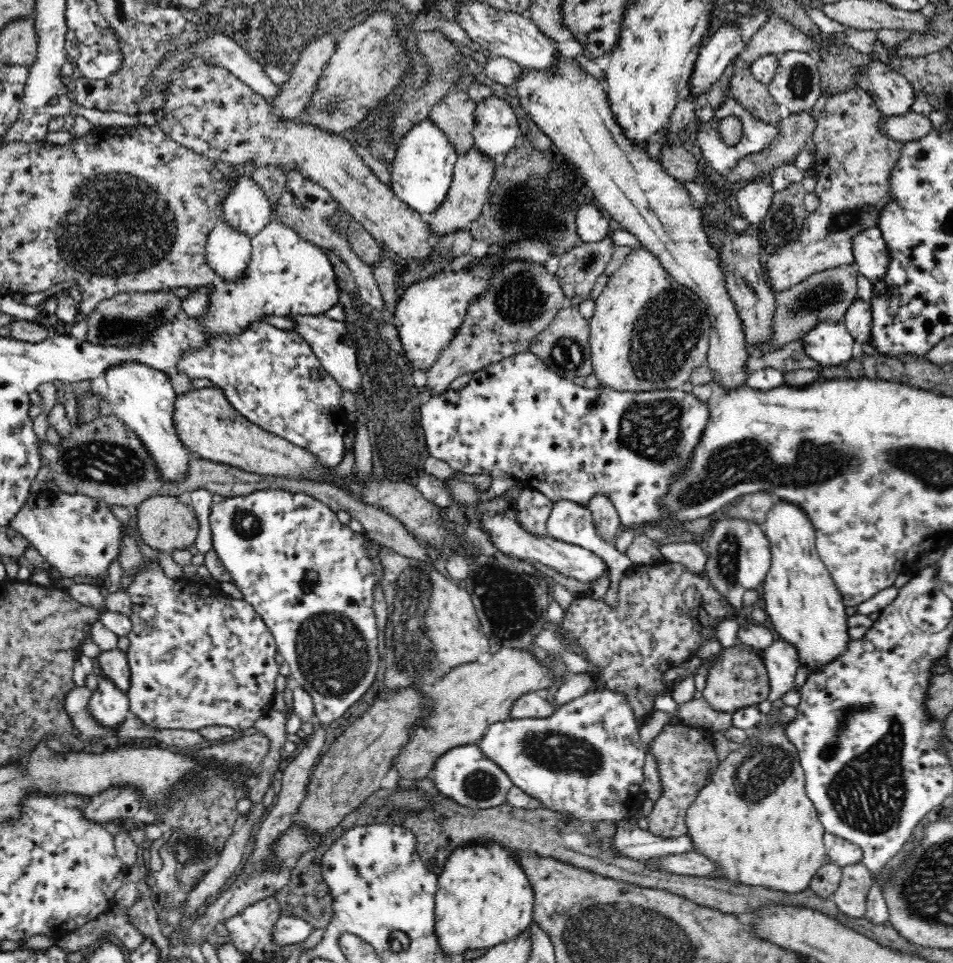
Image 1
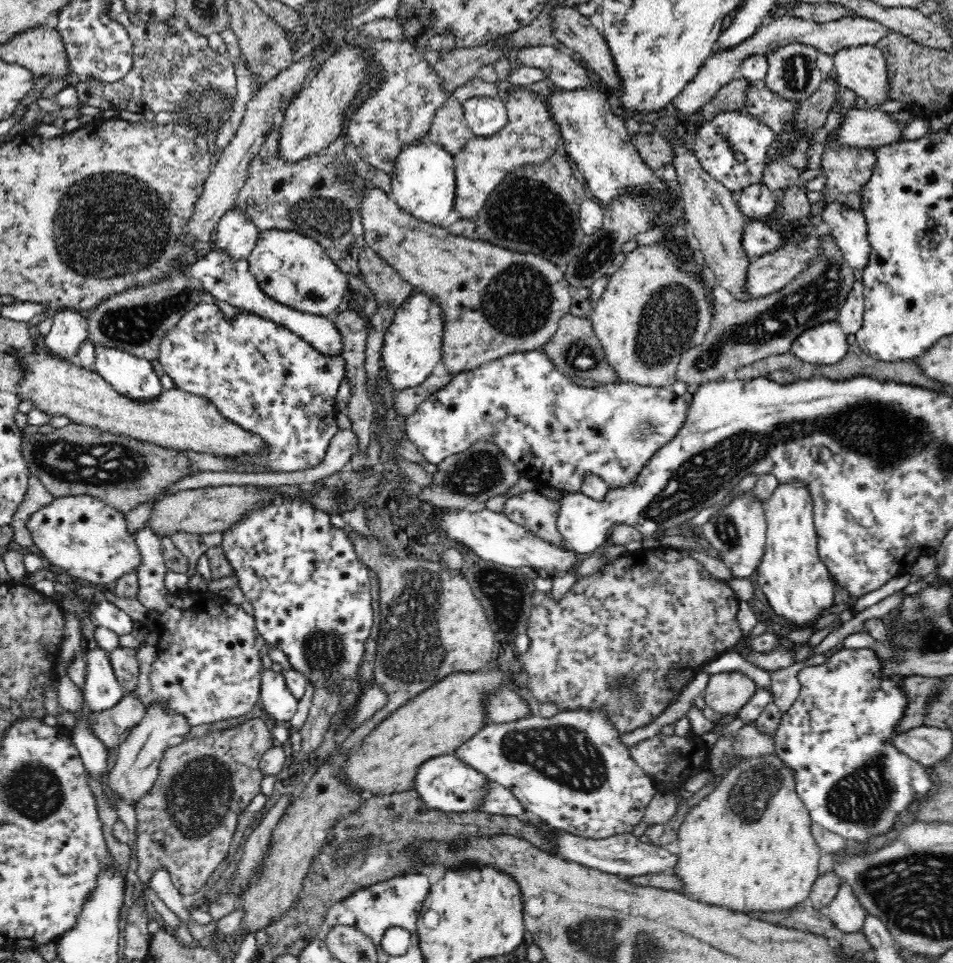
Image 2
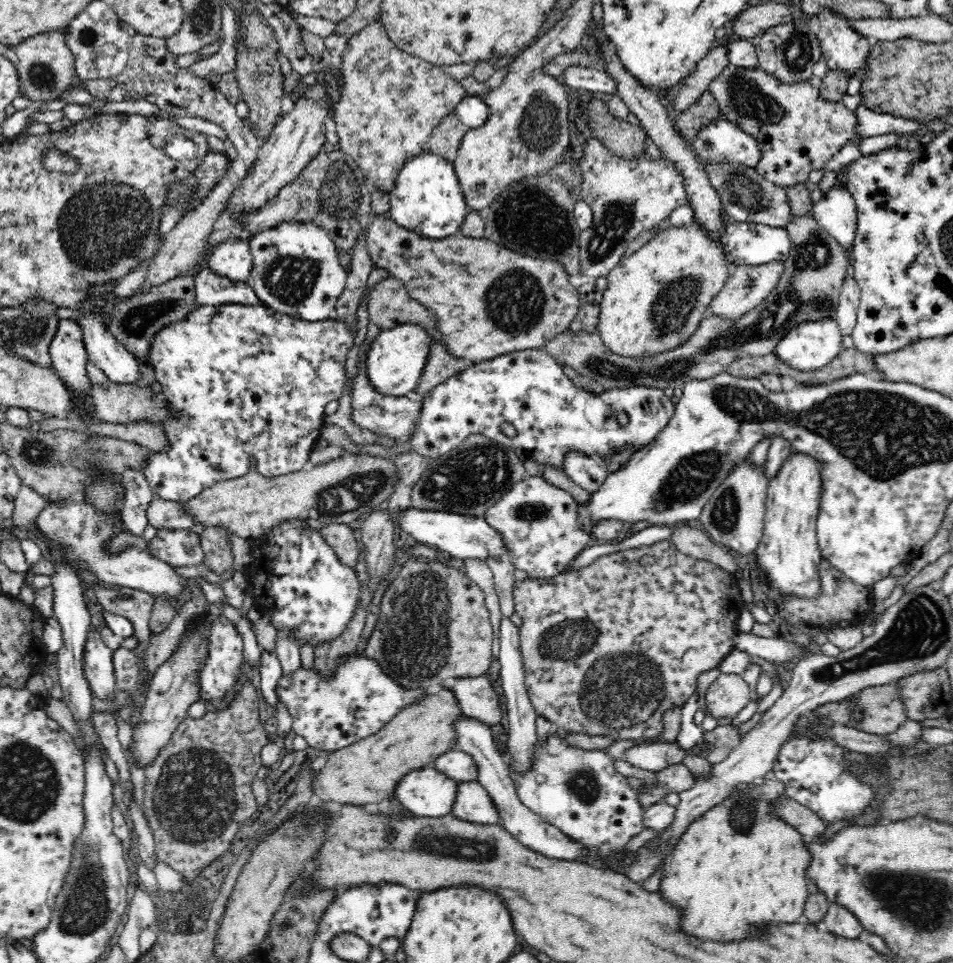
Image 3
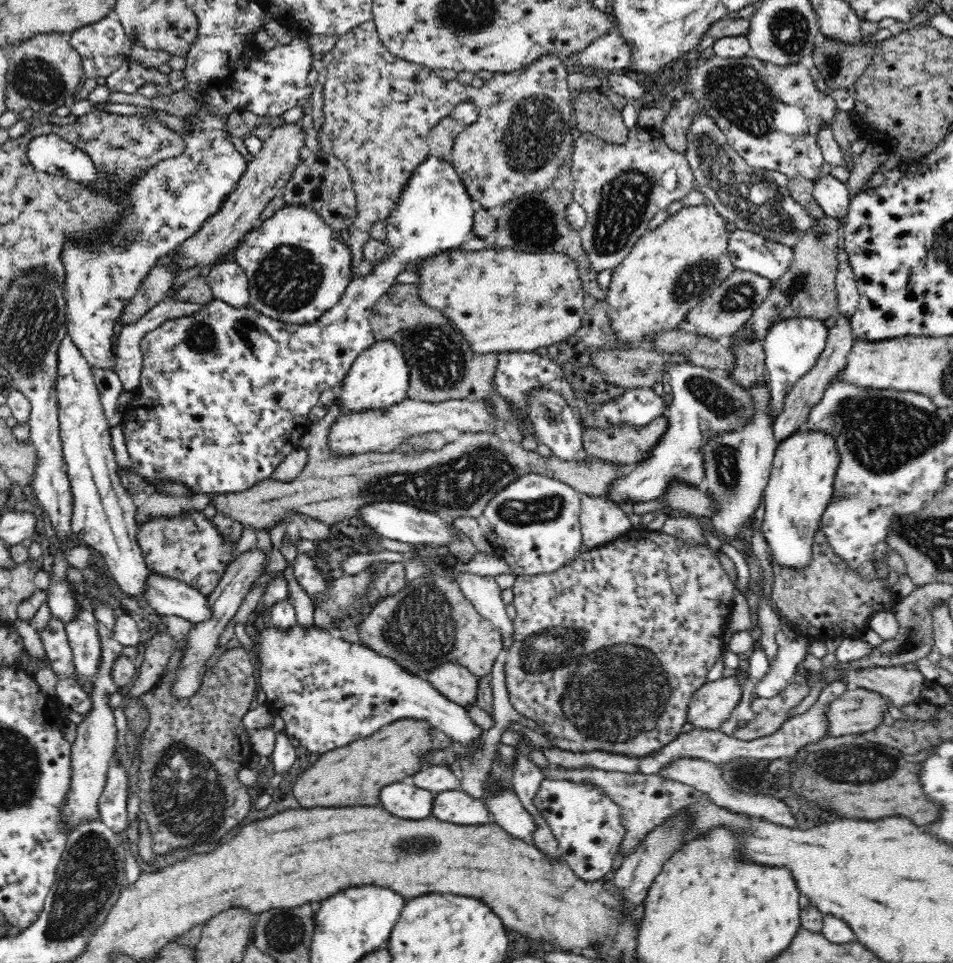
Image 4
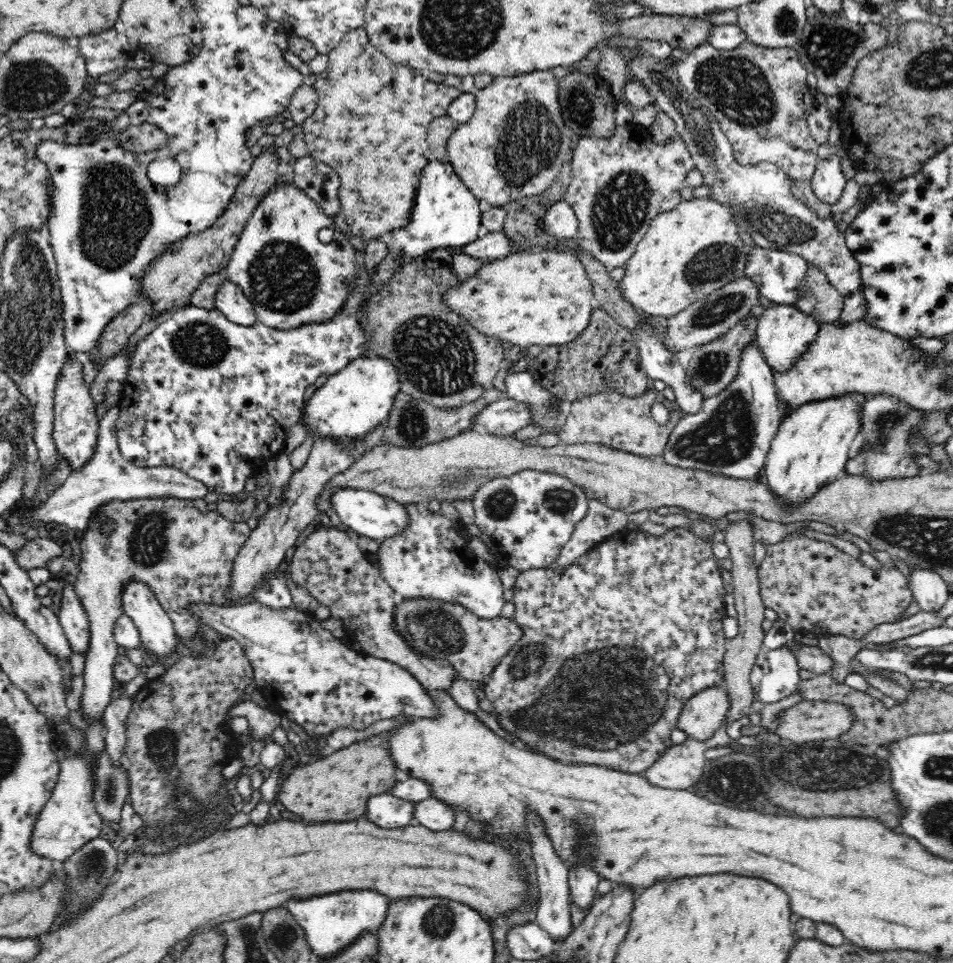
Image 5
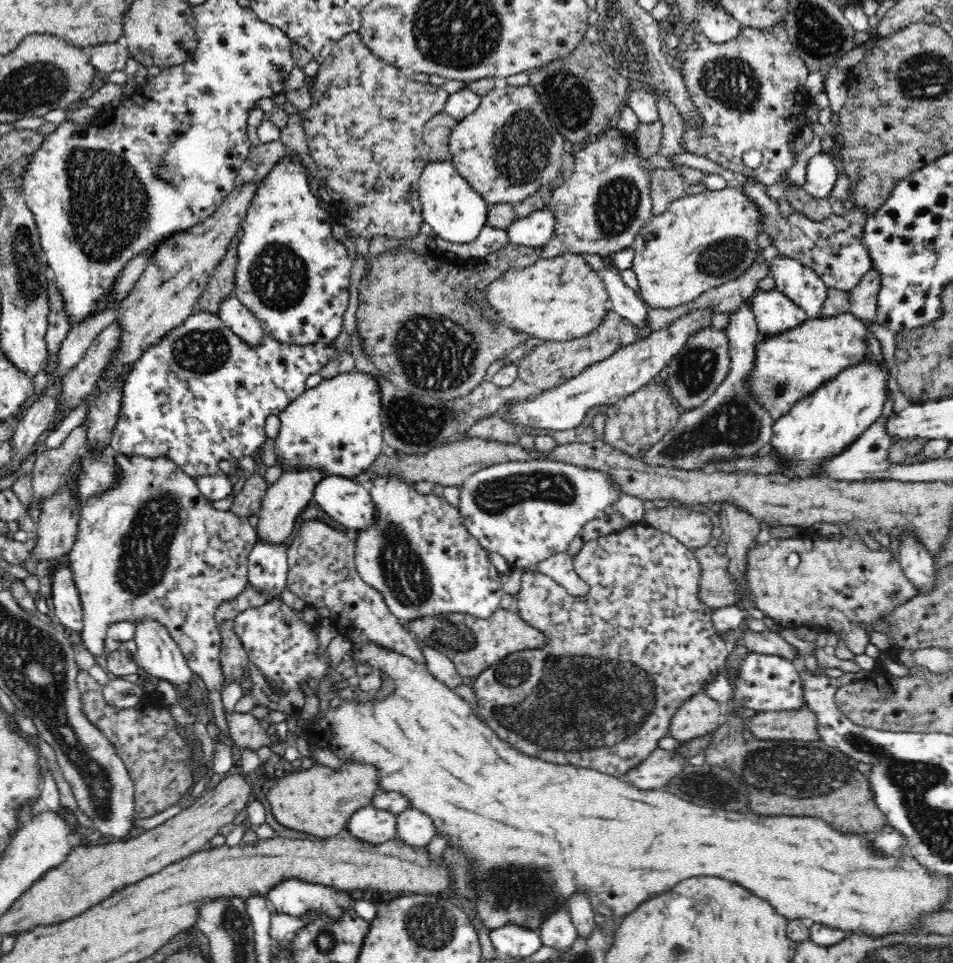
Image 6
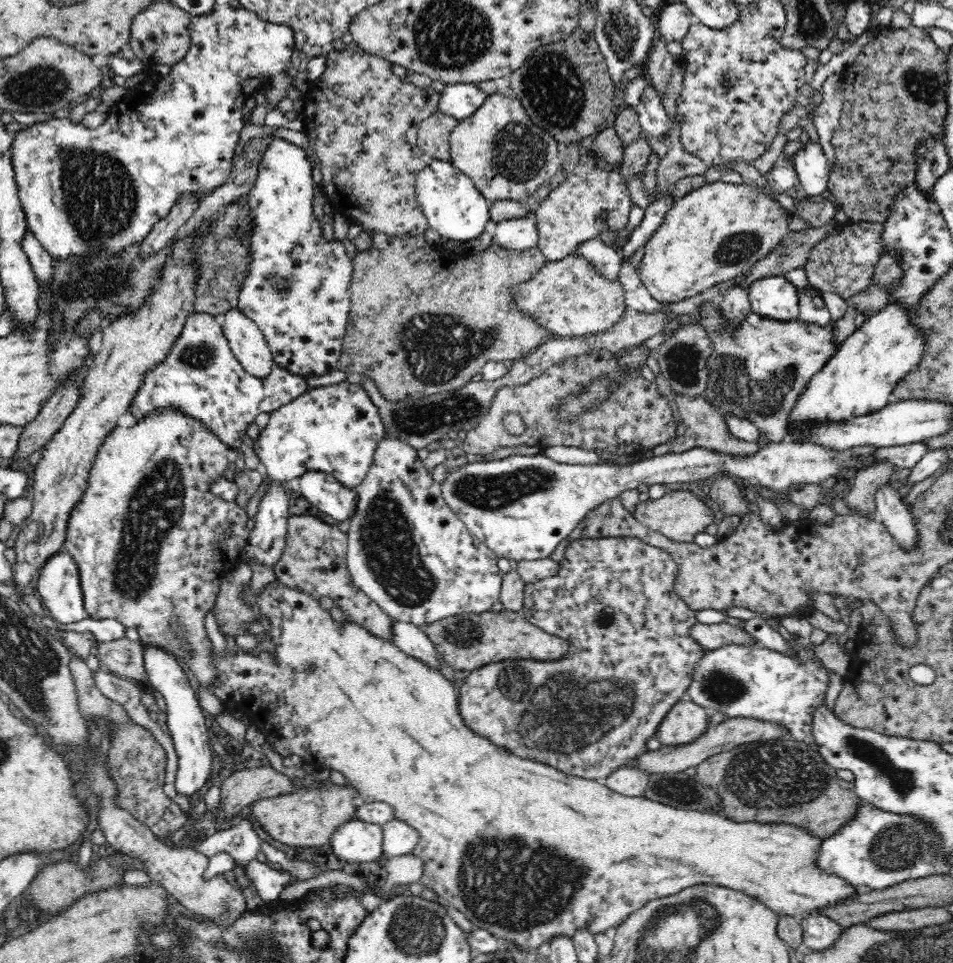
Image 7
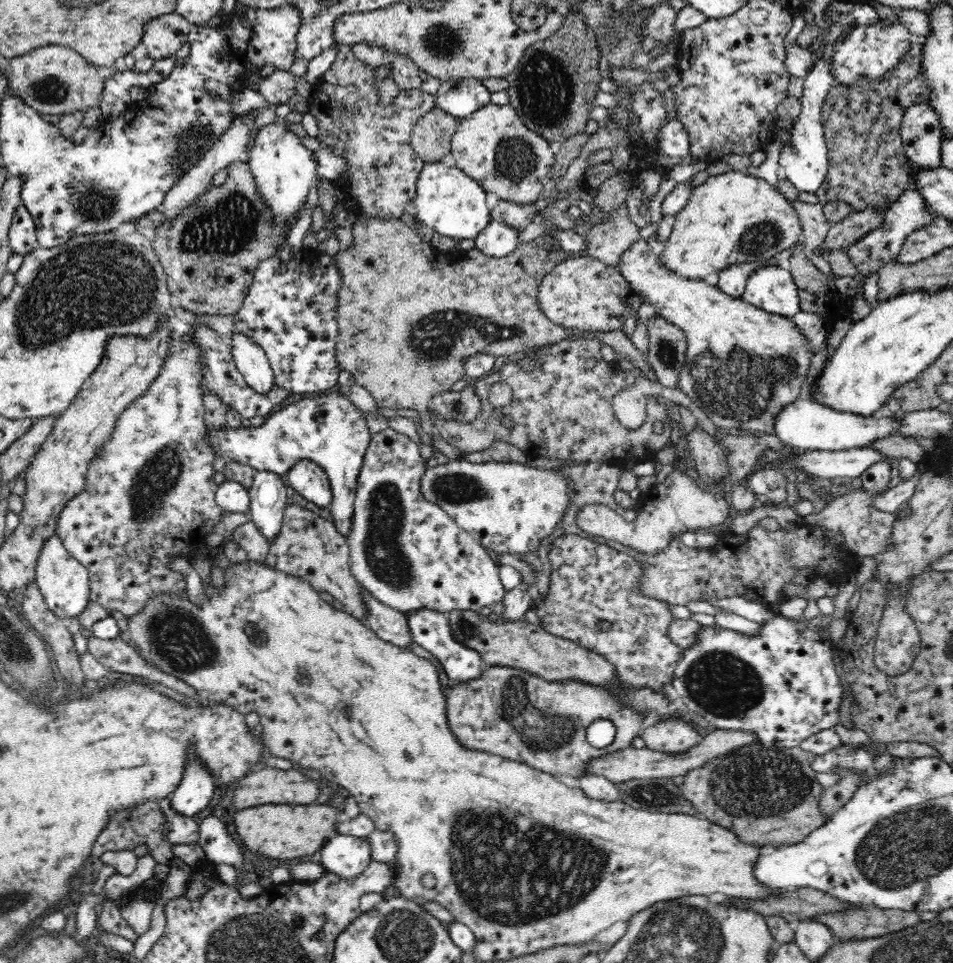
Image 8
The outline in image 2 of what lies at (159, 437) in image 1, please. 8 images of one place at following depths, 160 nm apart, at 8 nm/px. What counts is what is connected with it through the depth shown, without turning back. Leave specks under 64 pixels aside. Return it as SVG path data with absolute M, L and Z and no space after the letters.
M95 345L94 370L117 393L138 401L155 399L161 392L160 378L149 360L104 345Z

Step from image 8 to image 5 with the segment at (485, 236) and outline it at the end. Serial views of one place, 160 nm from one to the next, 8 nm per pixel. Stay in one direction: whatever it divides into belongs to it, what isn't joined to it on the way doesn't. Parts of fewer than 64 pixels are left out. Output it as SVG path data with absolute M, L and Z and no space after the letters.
M562 200L547 208L543 227L546 235L552 235L558 239L574 239L578 233L578 219L574 209Z

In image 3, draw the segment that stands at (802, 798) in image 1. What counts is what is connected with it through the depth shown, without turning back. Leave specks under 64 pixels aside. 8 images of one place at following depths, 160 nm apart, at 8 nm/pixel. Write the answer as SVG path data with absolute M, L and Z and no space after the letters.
M767 775L766 782L763 785L754 785L752 782L740 783L720 804L716 804L704 816L700 816L696 822L692 822L686 828L686 832L680 836L677 846L665 864L658 891L666 902L669 902L675 908L682 908L681 930L684 930L686 934L692 934L692 936L702 938L702 940L734 942L734 940L754 938L756 932L760 928L768 926L768 924L792 924L803 920L803 910L808 898L808 890L806 889L806 886L808 886L807 868L812 858L810 858L810 854L802 846L805 843L802 842L802 835L798 834L791 824L780 822L778 820L779 816L770 814L770 808L773 808L773 802L780 797L786 797L785 784L773 775Z

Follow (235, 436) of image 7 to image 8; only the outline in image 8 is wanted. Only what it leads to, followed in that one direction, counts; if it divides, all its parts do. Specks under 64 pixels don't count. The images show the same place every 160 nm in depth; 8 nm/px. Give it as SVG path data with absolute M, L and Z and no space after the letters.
M206 325L192 326L190 329L190 337L194 339L194 343L198 343L200 351L204 351L204 360L202 360L202 372L205 379L205 384L202 386L202 396L218 395L224 406L231 406L238 411L243 418L256 418L256 416L267 415L272 407L276 404L287 404L292 396L291 392L280 388L276 384L267 394L256 392L243 379L243 375L236 367L236 363L232 358L231 346L224 344L220 336L214 329Z

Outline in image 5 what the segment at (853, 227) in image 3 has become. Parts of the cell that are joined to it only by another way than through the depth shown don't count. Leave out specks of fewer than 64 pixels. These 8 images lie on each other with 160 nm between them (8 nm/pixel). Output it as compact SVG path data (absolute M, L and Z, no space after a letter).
M840 148L829 159L819 162L810 181L813 193L822 202L831 205L836 204L840 196L842 196L846 178L842 173L841 160L846 156L846 151Z

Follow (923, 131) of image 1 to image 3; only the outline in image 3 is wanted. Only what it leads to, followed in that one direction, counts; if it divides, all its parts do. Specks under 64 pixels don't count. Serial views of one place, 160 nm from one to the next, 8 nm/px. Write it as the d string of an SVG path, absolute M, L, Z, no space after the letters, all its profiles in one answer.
M728 63L722 73L708 85L708 92L718 103L720 116L744 133L754 137L760 143L761 158L755 170L766 181L783 187L791 187L798 183L808 183L812 170L819 170L830 161L840 149L847 144L860 145L858 139L858 119L856 112L848 110L842 101L828 102L821 100L818 94L817 80L803 80L793 83L784 83L778 77L764 72L760 67L746 69Z

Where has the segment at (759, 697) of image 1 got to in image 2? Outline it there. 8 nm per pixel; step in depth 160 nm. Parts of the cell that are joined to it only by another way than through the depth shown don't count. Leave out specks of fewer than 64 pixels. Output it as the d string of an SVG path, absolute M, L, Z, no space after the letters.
M740 671L721 672L708 676L705 703L720 714L740 711L756 692L756 683Z

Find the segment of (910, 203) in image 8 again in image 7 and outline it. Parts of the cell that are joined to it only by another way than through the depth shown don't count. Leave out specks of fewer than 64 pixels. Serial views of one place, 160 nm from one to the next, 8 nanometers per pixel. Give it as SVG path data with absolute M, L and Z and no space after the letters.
M870 221L860 222L848 222L845 226L846 230L839 232L837 227L833 227L834 230L828 234L818 245L815 245L810 250L810 258L806 260L804 264L805 273L808 282L819 289L820 291L834 292L834 294L840 294L840 296L847 301L852 298L858 292L863 291L864 288L871 285L871 277L874 274L874 268L878 264L878 260L883 255L885 248L885 242L883 242L883 223L874 223Z

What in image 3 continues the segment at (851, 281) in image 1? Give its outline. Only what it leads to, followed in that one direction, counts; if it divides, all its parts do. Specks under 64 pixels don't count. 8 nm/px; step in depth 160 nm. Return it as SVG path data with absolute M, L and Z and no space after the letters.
M813 216L794 217L786 226L786 232L791 250L784 261L779 283L762 303L738 320L707 314L686 342L655 355L618 356L604 344L598 333L571 328L559 333L544 349L562 366L568 365L581 376L598 380L605 389L640 385L660 390L674 388L677 391L689 381L710 379L724 373L725 366L738 355L774 354L778 342L798 324L835 318L841 286L848 276L846 268L849 262L844 257L844 248L824 231Z

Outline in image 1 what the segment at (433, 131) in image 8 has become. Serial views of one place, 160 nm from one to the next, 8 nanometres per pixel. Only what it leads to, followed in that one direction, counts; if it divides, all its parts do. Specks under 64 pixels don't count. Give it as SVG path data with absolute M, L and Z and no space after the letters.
M451 90L429 113L429 120L444 132L458 154L474 147L476 106L466 90Z

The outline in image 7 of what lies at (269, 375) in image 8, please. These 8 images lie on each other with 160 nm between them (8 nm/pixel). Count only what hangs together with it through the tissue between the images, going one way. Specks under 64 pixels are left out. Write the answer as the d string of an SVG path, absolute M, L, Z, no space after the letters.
M237 308L224 312L220 320L229 347L248 375L258 379L269 376L274 361L261 328Z

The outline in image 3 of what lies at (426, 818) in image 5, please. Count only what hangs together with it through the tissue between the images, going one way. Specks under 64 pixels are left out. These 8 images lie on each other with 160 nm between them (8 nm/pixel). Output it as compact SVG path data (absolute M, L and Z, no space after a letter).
M477 780L457 784L450 813L460 820L483 825L496 823L499 820L493 800Z

